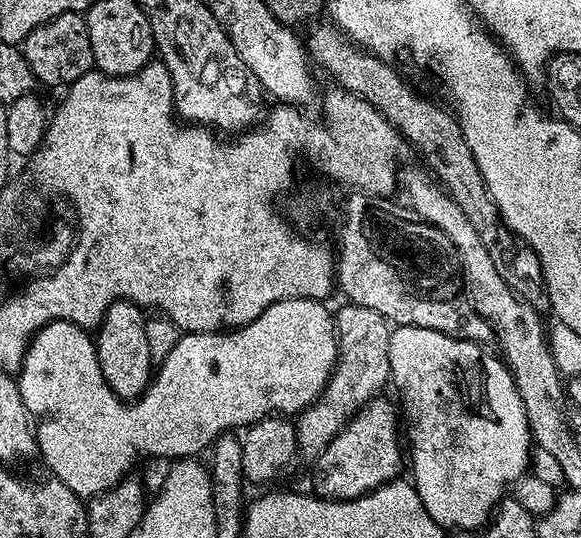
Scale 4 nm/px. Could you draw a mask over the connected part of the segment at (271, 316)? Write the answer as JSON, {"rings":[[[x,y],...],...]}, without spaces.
{"rings":[[[280,300],[270,307],[266,307],[266,311],[262,311],[262,315],[258,315],[258,319],[254,319],[248,325],[242,325],[233,328],[231,331],[217,331],[215,333],[184,333],[178,339],[178,343],[174,343],[170,355],[166,355],[164,361],[159,362],[158,368],[153,372],[152,379],[144,389],[144,394],[139,399],[126,402],[114,392],[106,383],[106,379],[102,375],[102,367],[98,367],[98,355],[96,354],[96,342],[90,336],[89,330],[82,329],[75,325],[73,321],[51,321],[46,327],[42,327],[37,331],[32,342],[28,344],[28,350],[24,356],[24,362],[18,374],[20,382],[20,390],[22,391],[22,403],[26,403],[28,412],[33,418],[40,419],[44,417],[44,422],[35,426],[36,444],[38,446],[39,456],[44,457],[44,461],[48,464],[48,469],[55,480],[61,481],[66,487],[70,487],[70,491],[77,493],[81,499],[91,499],[100,493],[112,489],[119,481],[125,480],[129,476],[128,473],[132,469],[132,464],[136,461],[136,453],[140,457],[168,457],[167,459],[192,459],[209,448],[215,442],[216,438],[229,431],[236,431],[241,427],[249,427],[257,421],[264,418],[271,418],[273,415],[296,415],[306,406],[317,400],[321,391],[325,388],[329,378],[336,366],[337,357],[337,341],[336,341],[336,324],[335,318],[325,308],[326,305],[321,301],[314,300]]]}

